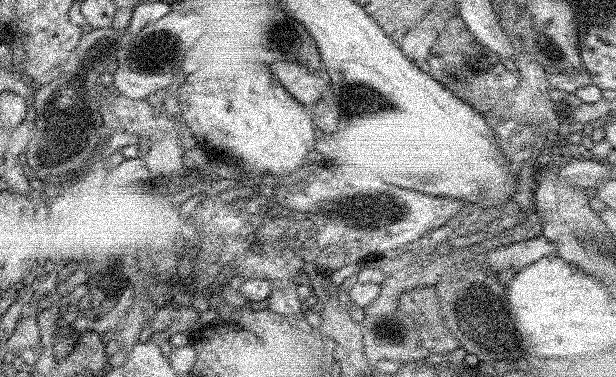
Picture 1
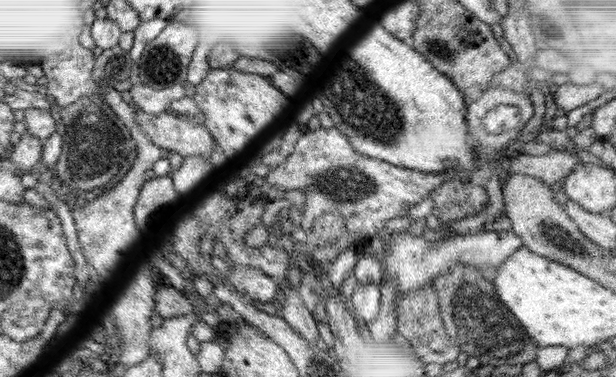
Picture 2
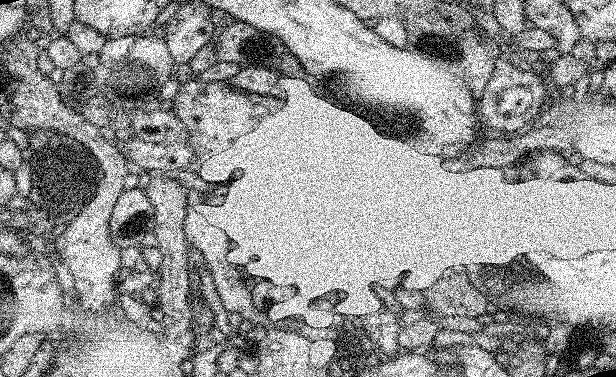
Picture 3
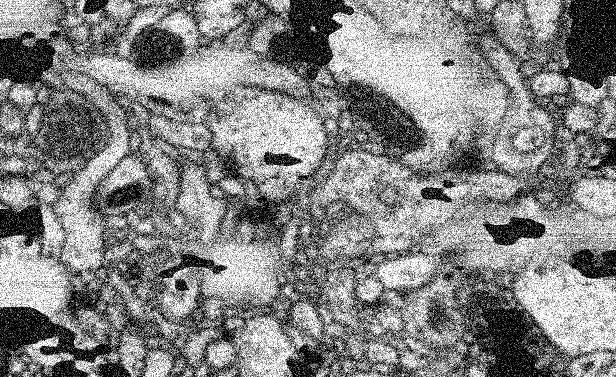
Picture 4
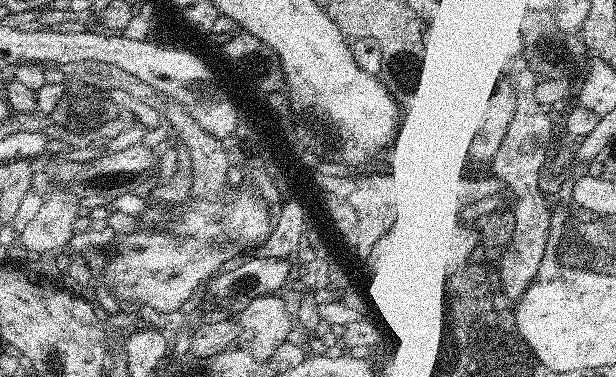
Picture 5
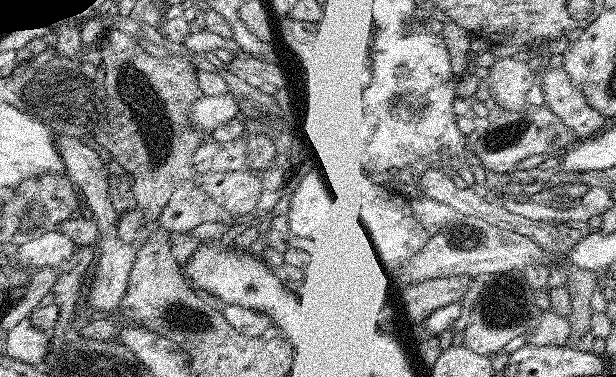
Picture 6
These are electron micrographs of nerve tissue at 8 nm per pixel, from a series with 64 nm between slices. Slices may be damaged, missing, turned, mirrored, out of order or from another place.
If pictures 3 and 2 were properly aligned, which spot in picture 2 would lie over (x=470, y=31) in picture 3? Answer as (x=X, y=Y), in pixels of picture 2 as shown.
(x=476, y=39)

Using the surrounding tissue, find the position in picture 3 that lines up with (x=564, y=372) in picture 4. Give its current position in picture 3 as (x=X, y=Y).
(x=593, y=322)

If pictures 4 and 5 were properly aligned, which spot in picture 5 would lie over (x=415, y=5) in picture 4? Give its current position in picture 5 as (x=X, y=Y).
(x=376, y=5)

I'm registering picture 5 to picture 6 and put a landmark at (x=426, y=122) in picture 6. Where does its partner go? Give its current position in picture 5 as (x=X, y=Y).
(x=175, y=218)

